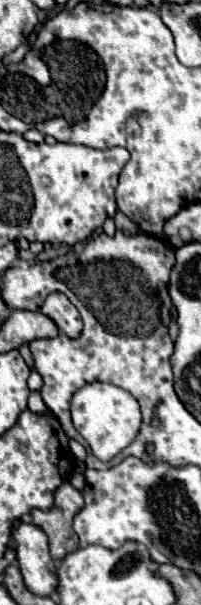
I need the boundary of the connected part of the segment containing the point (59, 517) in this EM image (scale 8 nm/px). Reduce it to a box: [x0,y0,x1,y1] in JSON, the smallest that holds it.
[31,482,83,560]

